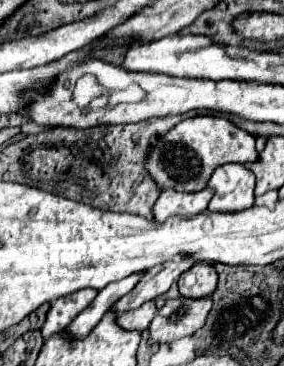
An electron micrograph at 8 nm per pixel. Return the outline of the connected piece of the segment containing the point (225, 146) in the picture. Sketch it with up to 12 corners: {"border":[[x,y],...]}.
{"border":[[224,117],[180,121],[150,147],[160,189],[202,191],[224,163],[258,159]]}

